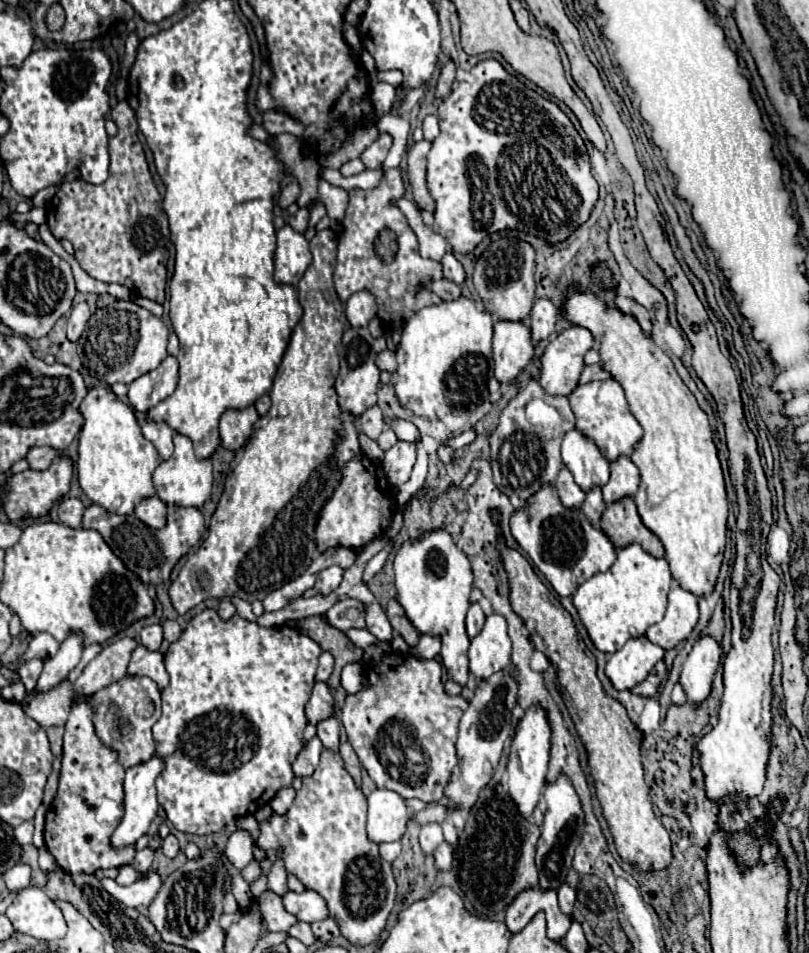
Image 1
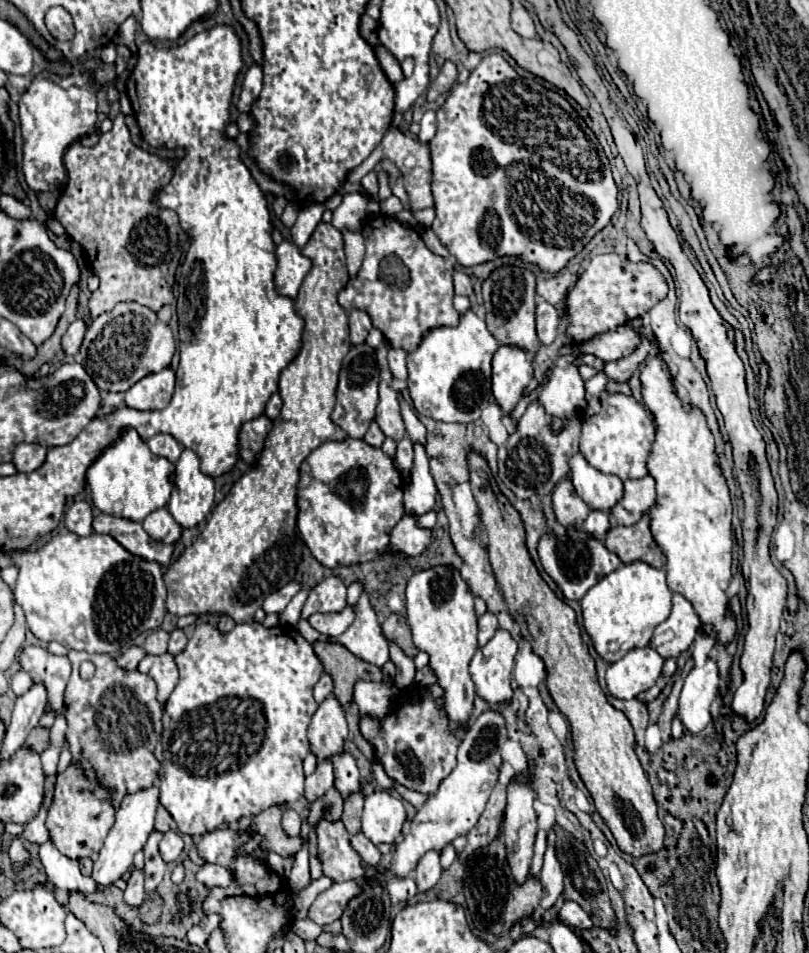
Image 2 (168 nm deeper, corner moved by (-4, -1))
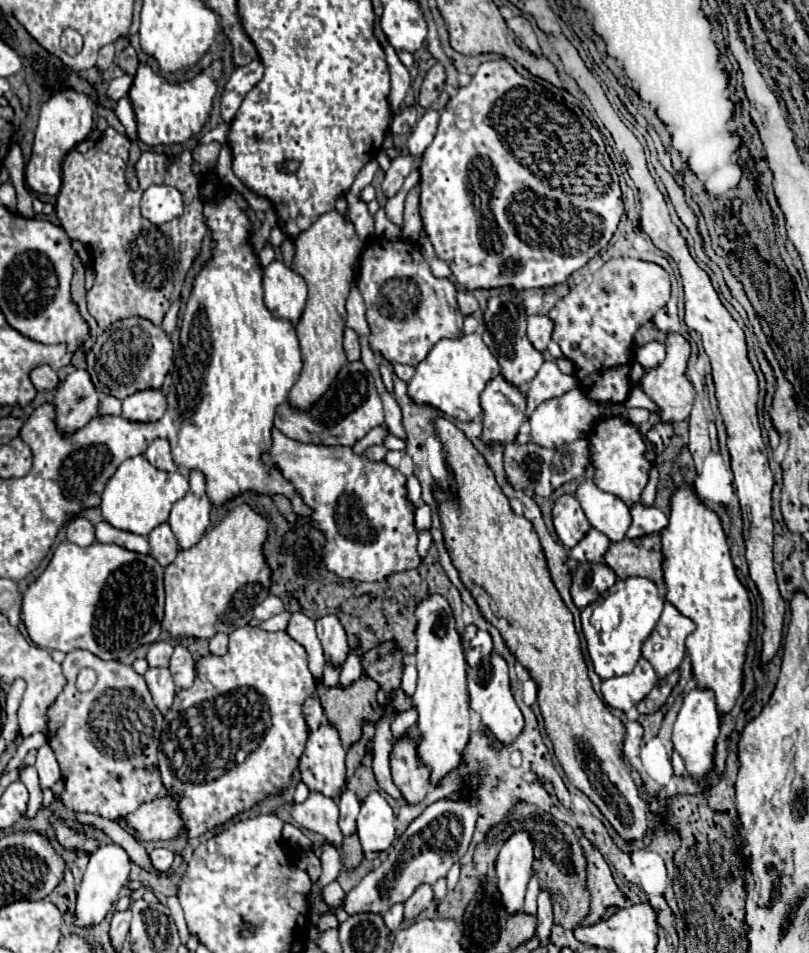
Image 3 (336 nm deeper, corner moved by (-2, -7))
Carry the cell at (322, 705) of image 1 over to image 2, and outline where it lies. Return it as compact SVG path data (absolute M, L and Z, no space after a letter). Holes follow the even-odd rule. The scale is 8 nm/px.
M329 695L315 711L309 723L309 743L317 759L327 759L343 751L347 737L347 721L341 703Z

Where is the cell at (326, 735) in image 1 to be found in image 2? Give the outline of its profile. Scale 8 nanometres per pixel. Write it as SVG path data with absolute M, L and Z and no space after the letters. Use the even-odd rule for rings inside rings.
M343 749L341 753L333 755L331 761L333 761L333 767L335 767L335 787L337 787L337 791L343 797L347 797L353 791L359 791L361 789L361 777L359 777L353 755L347 749Z

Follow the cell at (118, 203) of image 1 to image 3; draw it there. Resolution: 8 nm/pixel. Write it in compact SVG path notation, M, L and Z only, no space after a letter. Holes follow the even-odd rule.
M107 127L99 143L87 153L75 149L67 153L63 161L63 183L55 205L57 219L67 235L83 241L91 249L95 283L87 293L87 309L101 329L127 317L143 317L161 325L167 309L179 297L185 275L199 255L201 241L207 233L203 201L199 199L199 179L191 169L191 151L183 151L177 163L169 163L165 155L143 153L139 163L139 189L135 191L125 181L127 161L129 139L113 127ZM153 183L173 185L181 193L185 201L181 219L173 219L165 225L153 225L143 219L139 201L143 191Z

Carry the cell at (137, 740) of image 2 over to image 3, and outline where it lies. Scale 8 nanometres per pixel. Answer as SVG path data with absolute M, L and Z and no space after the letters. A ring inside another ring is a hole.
M83 649L67 653L63 675L67 677L67 685L47 709L47 743L55 751L65 783L61 803L73 811L115 819L159 797L163 783L157 767L157 749L163 715L155 707L143 675L135 673L131 665L103 661ZM83 667L99 673L89 693L75 689L77 673ZM93 705L97 707L97 733L89 725Z

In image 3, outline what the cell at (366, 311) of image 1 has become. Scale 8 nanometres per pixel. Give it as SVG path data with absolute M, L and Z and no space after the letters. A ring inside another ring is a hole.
M345 329L345 341L343 341L343 347L345 347L345 355L347 355L347 361L357 361L359 359L359 337L353 329Z

